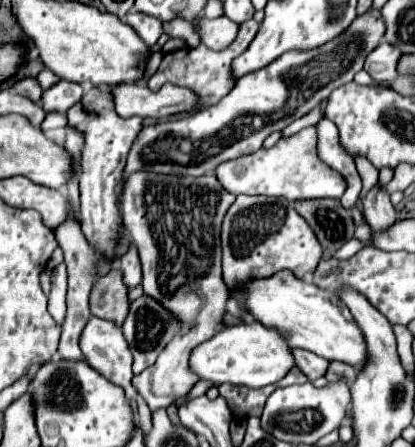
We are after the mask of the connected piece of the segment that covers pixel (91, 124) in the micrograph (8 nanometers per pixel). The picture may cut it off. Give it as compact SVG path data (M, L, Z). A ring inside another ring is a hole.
M93 87L67 111L69 123L85 133L85 147L81 159L81 227L87 241L105 255L121 257L127 251L127 239L123 237L123 225L117 209L117 185L125 169L125 159L131 143L141 131L141 119L119 117L114 108L113 96L108 88Z

